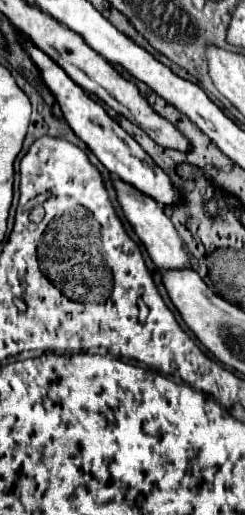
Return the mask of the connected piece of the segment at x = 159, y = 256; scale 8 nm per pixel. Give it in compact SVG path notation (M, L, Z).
M116 179L114 181L114 189L118 195L118 201L122 205L122 211L126 215L126 219L130 221L130 225L134 227L136 235L140 237L140 241L144 243L150 259L154 261L154 265L162 271L172 271L172 269L182 269L182 267L190 267L190 259L188 259L188 251L184 247L184 241L180 239L176 227L172 225L172 221L166 217L164 209L154 203L150 197L142 195L136 187L130 187L128 183Z

